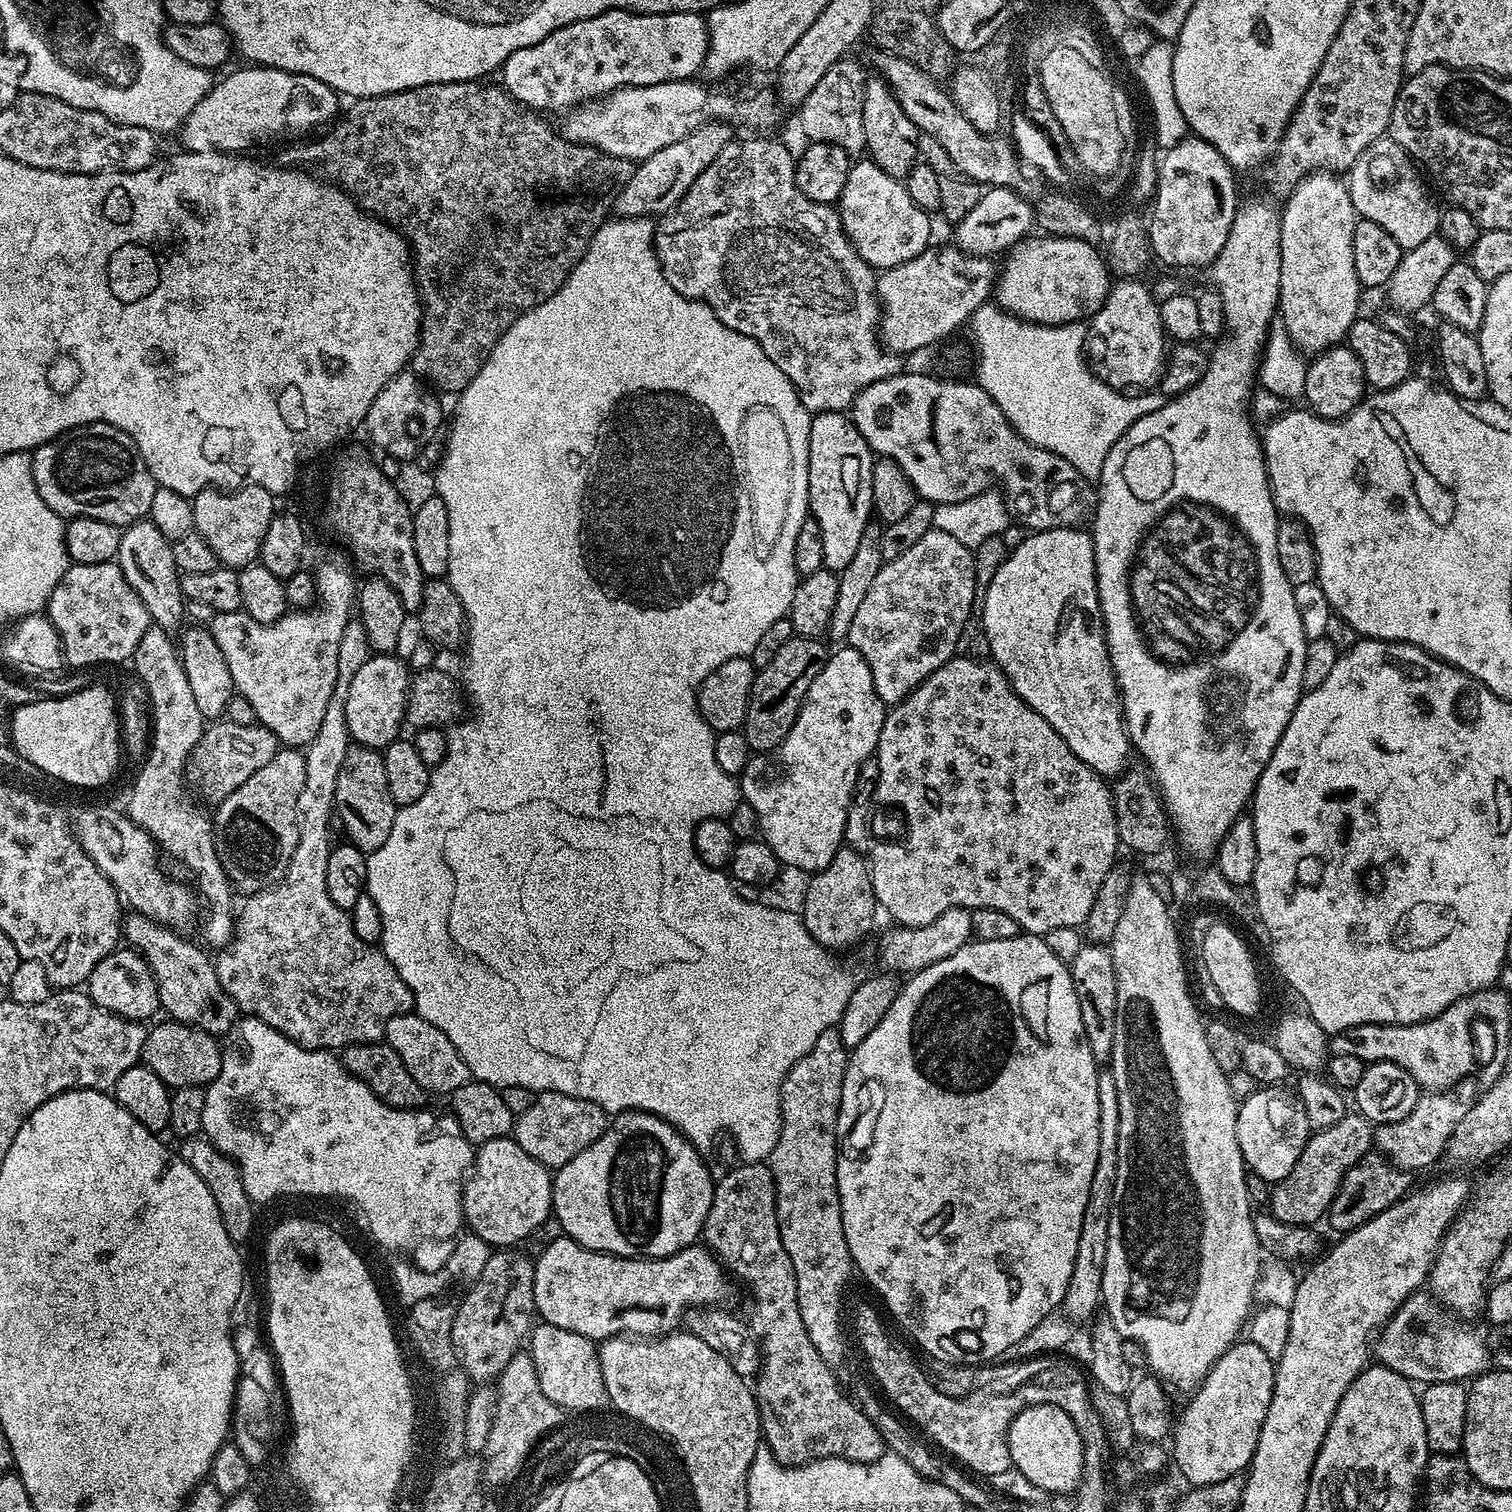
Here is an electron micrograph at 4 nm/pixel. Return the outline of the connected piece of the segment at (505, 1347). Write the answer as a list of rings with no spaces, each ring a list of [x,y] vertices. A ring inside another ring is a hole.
[[[496,1250],[489,1255],[486,1266],[480,1268],[471,1283],[472,1289],[456,1308],[452,1341],[460,1353],[460,1365],[466,1370],[469,1381],[492,1382],[502,1370],[506,1370],[506,1362],[510,1362],[510,1358],[521,1351],[523,1344],[520,1343],[529,1339],[530,1329],[534,1324],[534,1264],[523,1251]]]

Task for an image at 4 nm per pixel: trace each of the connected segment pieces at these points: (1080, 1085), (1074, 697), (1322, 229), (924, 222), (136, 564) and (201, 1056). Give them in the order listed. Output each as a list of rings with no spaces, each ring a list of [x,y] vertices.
[[[1021,934],[1009,940],[976,940],[962,946],[950,958],[938,962],[921,972],[911,973],[903,981],[893,1005],[886,1011],[885,1017],[878,1026],[856,1048],[851,1049],[852,1056],[846,1060],[846,1067],[842,1072],[842,1094],[840,1095],[840,1113],[836,1119],[836,1185],[840,1195],[840,1209],[842,1210],[842,1226],[846,1234],[846,1246],[852,1255],[855,1271],[860,1272],[868,1279],[868,1284],[881,1296],[883,1307],[896,1308],[896,1312],[908,1312],[908,1304],[924,1316],[920,1320],[920,1328],[916,1328],[916,1335],[924,1340],[919,1351],[924,1353],[932,1348],[936,1352],[933,1360],[944,1356],[942,1362],[950,1365],[979,1365],[981,1362],[992,1362],[1003,1352],[1007,1353],[1042,1318],[1053,1315],[1063,1305],[1066,1286],[1070,1286],[1070,1270],[1074,1270],[1074,1254],[1078,1254],[1078,1234],[1082,1234],[1082,1214],[1086,1210],[1086,1202],[1090,1194],[1090,1178],[1094,1178],[1094,1166],[1098,1166],[1098,1065],[1094,1054],[1090,1054],[1090,1046],[1086,1042],[1086,1034],[1082,1030],[1082,1010],[1078,1010],[1078,994],[1074,994],[1074,982],[1069,965],[1063,964],[1054,958],[1054,950],[1046,946],[1046,942],[1036,934]]]
[[[1051,528],[1045,532],[1032,532],[1021,542],[1017,548],[1013,547],[1008,556],[1002,562],[998,574],[990,582],[986,590],[986,598],[982,602],[984,609],[984,635],[988,648],[992,651],[991,659],[997,668],[1002,669],[1004,677],[1012,684],[1015,690],[1030,707],[1070,746],[1070,750],[1081,760],[1086,762],[1086,766],[1093,768],[1099,776],[1105,778],[1115,778],[1124,771],[1129,763],[1128,752],[1130,753],[1130,741],[1128,739],[1128,729],[1124,727],[1124,706],[1120,702],[1120,687],[1116,684],[1116,675],[1112,669],[1112,663],[1108,657],[1108,639],[1104,636],[1104,615],[1100,609],[1100,599],[1098,598],[1098,582],[1096,581],[1096,559],[1094,558],[1094,546],[1091,535],[1087,531],[1075,528]]]
[[[1327,170],[1313,172],[1300,181],[1283,201],[1280,218],[1280,302],[1278,316],[1292,343],[1301,353],[1319,354],[1337,347],[1347,337],[1350,326],[1358,319],[1362,286],[1354,270],[1354,226],[1358,215],[1351,202],[1347,183]]]
[[[860,158],[848,169],[846,186],[842,186],[842,194],[838,201],[840,221],[849,242],[854,246],[856,253],[867,262],[873,270],[893,268],[902,262],[910,262],[918,254],[922,254],[929,247],[932,236],[932,224],[929,213],[923,212],[914,206],[910,194],[904,189],[903,183],[897,177],[886,174],[872,161],[871,158]]]
[[[136,520],[121,531],[115,563],[119,564],[126,582],[130,582],[138,598],[142,598],[151,623],[169,634],[175,633],[185,623],[186,615],[180,585],[182,573],[174,562],[172,541],[162,534],[162,530],[158,530],[158,526],[154,526],[152,520]]]
[[[171,1018],[165,1021],[165,1024],[153,1023],[148,1028],[148,1037],[140,1055],[143,1067],[154,1070],[154,1074],[158,1074],[158,1078],[162,1078],[162,1082],[172,1090],[204,1088],[212,1084],[214,1078],[218,1078],[224,1061],[221,1041],[206,1034],[206,1030],[198,1030],[189,1024],[179,1024]]]

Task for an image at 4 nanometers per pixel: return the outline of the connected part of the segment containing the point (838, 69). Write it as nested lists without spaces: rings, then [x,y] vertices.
[[[845,58],[834,62],[818,86],[810,90],[810,94],[800,105],[800,128],[812,142],[826,142],[834,146],[842,146],[850,154],[860,154],[865,151],[866,130],[862,126],[862,102],[864,101],[864,82],[866,71],[853,58]]]

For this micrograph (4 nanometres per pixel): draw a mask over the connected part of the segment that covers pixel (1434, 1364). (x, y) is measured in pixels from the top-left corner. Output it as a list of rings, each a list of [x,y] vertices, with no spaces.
[[[1421,1290],[1406,1298],[1406,1302],[1402,1302],[1399,1310],[1380,1329],[1374,1340],[1374,1356],[1375,1359],[1376,1356],[1380,1359],[1377,1361],[1383,1367],[1394,1370],[1405,1380],[1420,1386],[1438,1382],[1468,1382],[1490,1368],[1489,1341],[1487,1344],[1472,1327],[1471,1323],[1461,1320],[1459,1316],[1437,1303],[1427,1291]]]

